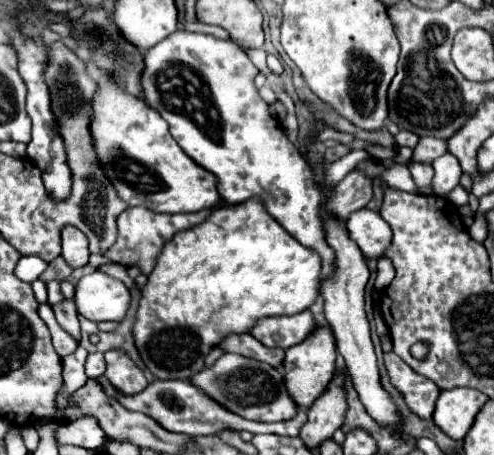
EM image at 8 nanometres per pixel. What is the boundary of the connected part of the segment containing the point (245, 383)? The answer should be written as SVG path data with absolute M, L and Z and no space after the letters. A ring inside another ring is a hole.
M227 352L213 366L197 372L189 382L229 412L247 420L281 422L297 414L297 406L293 406L293 400L289 400L289 394L285 392L283 374L265 362L249 360L245 356Z

